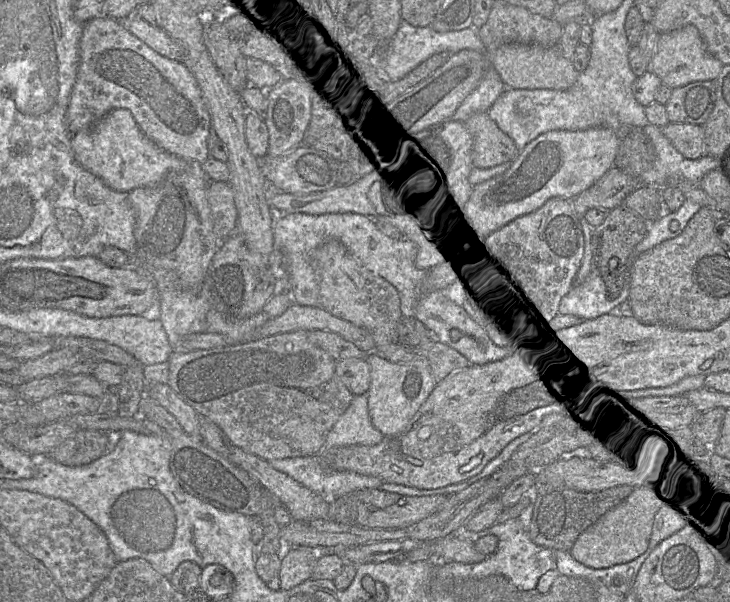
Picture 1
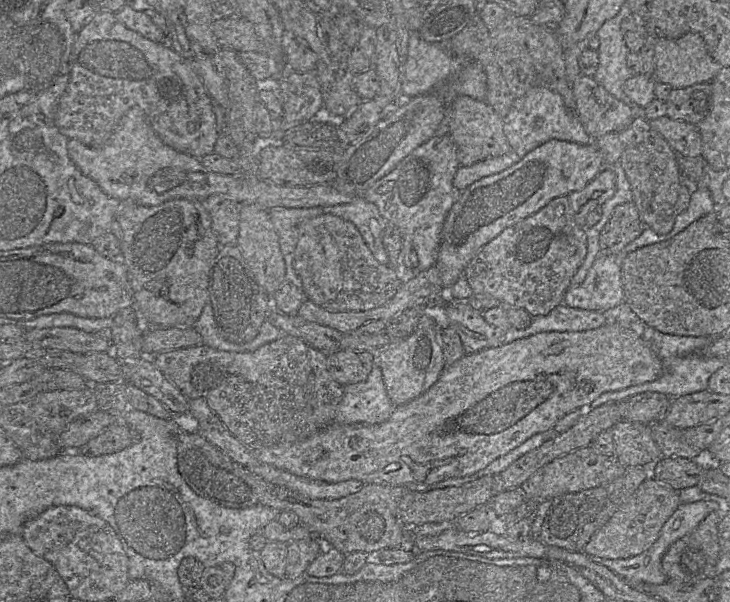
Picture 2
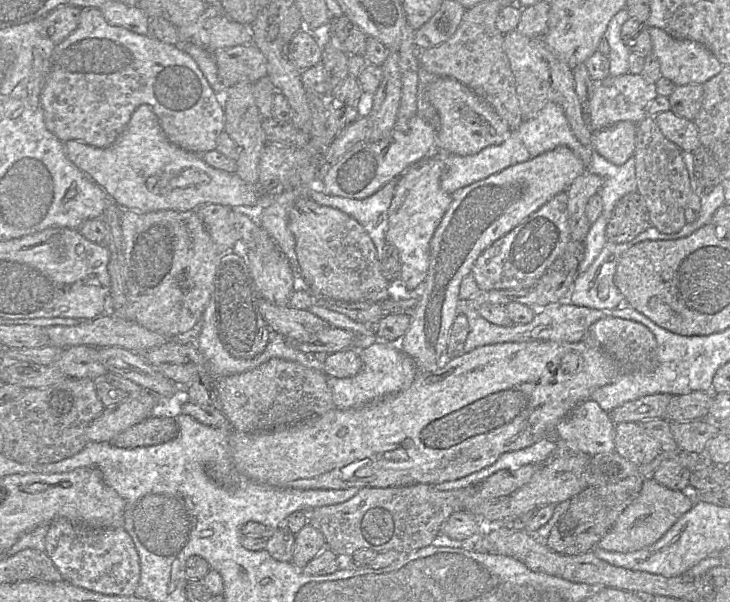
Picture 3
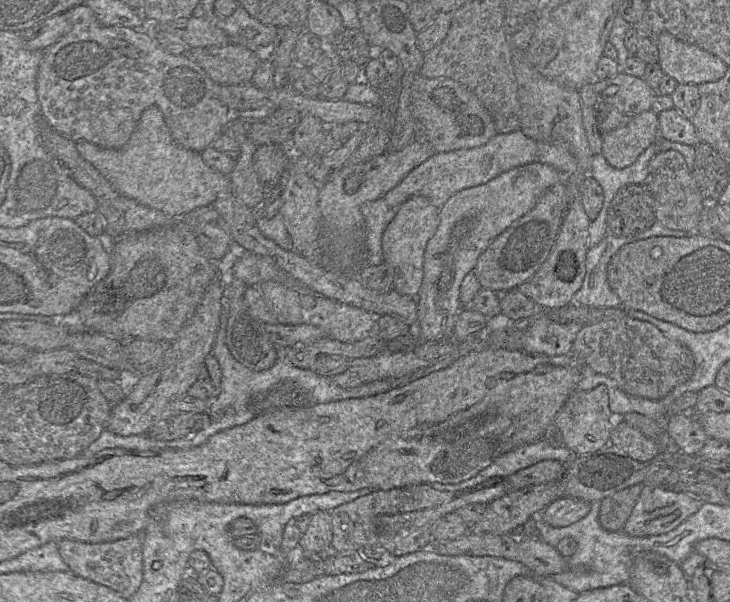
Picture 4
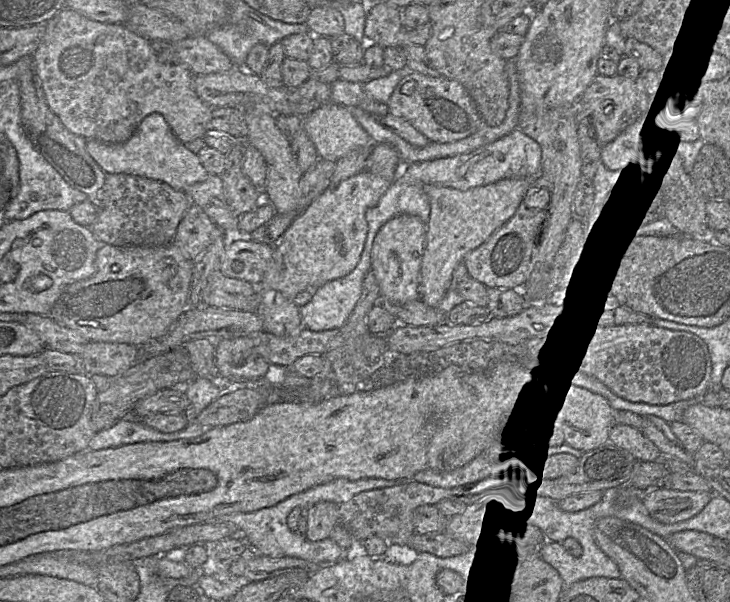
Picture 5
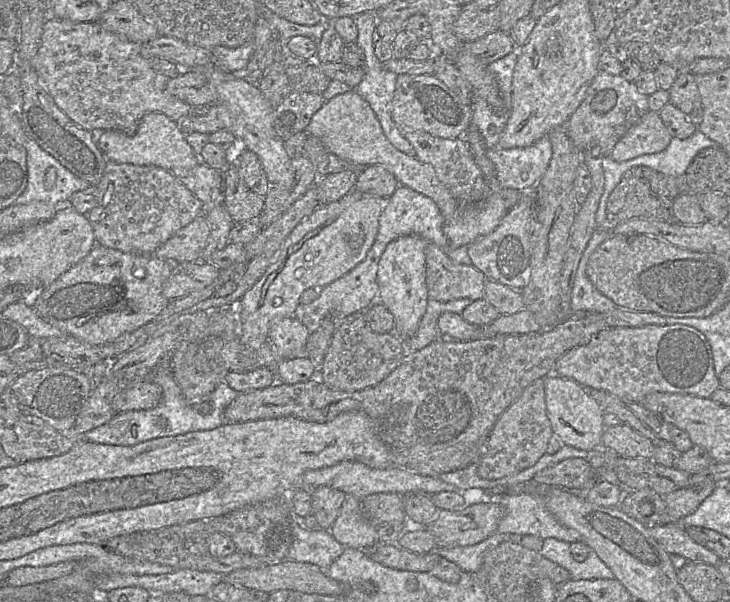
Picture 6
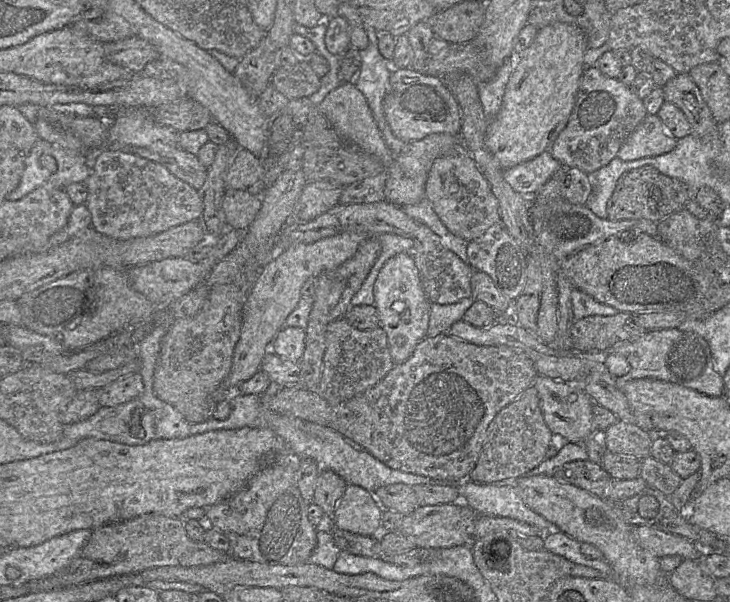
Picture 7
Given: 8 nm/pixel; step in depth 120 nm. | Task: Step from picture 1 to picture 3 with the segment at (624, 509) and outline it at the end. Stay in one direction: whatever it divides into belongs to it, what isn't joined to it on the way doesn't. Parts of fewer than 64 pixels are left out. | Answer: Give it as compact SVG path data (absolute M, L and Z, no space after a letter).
M652 477L644 480L641 491L619 515L612 529L598 542L601 549L628 553L657 542L674 523L694 505L685 492L668 489Z

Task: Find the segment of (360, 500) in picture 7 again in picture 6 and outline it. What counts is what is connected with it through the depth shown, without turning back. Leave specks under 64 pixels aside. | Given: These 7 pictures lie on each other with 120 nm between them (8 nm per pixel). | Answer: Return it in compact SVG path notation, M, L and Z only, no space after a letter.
M346 495L330 529L333 537L344 547L362 549L377 541L377 528L364 518L360 500L352 495Z

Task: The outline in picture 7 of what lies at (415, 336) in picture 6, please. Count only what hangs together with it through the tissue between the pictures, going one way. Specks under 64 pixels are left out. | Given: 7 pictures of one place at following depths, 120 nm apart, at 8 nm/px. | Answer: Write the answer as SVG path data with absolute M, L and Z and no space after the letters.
M469 297L452 304L429 302L429 324L426 337L447 333L453 323L463 320L464 313L474 300Z

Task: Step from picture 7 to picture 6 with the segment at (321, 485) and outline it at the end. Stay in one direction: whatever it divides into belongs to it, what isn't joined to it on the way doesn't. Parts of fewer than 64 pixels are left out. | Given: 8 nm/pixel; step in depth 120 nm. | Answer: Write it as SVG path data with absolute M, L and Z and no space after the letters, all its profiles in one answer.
M320 486L311 491L311 513L316 518L318 526L330 530L344 503L346 494L338 489Z

